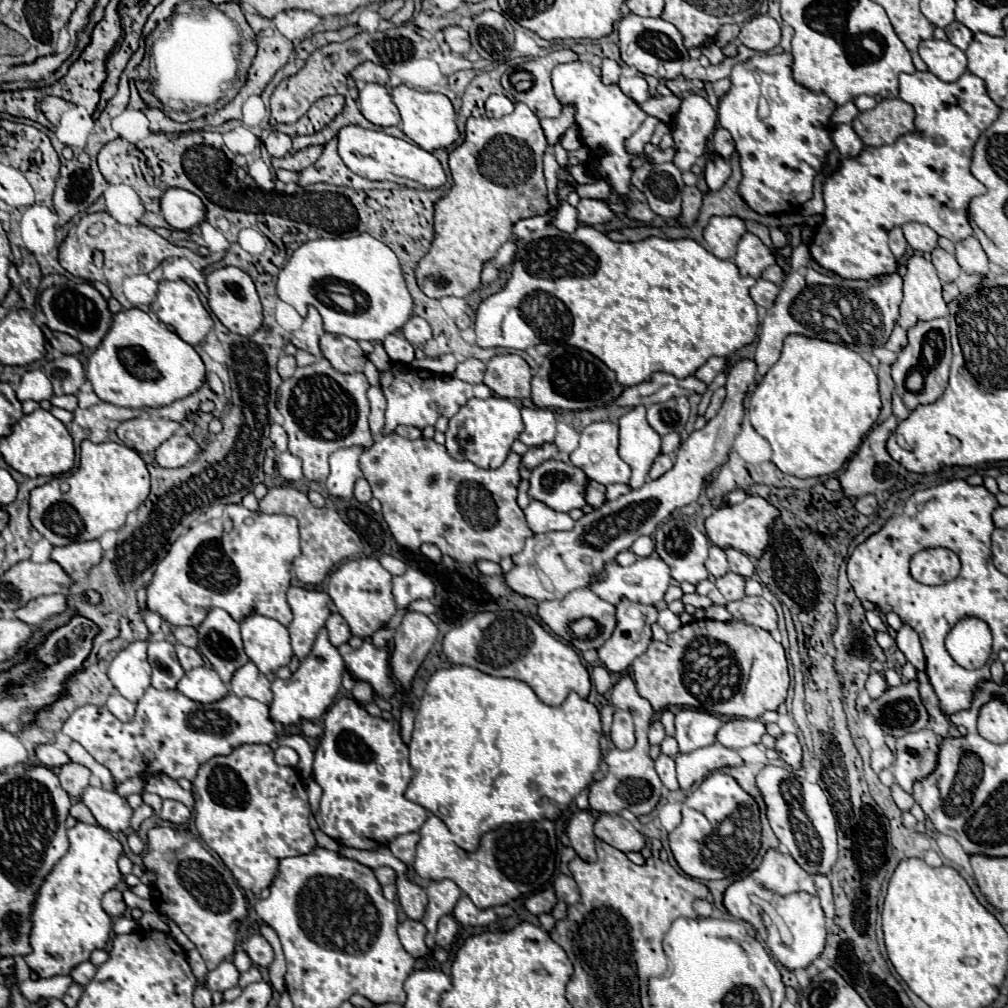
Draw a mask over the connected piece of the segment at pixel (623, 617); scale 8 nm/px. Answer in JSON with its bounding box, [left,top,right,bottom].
[598,598,658,672]

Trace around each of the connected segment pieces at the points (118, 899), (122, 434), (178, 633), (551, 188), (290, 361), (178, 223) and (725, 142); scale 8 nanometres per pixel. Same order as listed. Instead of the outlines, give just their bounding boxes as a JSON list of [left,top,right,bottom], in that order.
[[102,890,128,918],[116,418,180,454],[172,626,198,648],[544,150,562,208],[278,356,296,380],[160,188,206,230],[714,128,734,160]]

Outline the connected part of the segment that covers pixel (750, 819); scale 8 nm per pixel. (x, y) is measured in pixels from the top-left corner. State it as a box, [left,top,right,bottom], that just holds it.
[670,772,760,880]

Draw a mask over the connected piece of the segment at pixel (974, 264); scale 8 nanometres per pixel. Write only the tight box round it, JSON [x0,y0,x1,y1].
[956,236,988,276]

